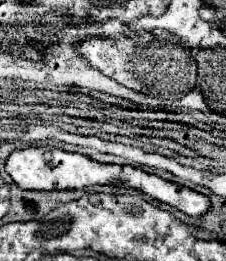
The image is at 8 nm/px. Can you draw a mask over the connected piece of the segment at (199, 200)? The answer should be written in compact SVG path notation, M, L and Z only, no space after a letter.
M125 166L125 186L137 188L139 192L165 202L189 216L201 216L209 208L209 198L205 194L199 194L187 186L167 182L161 176L147 174L141 168L135 166Z

